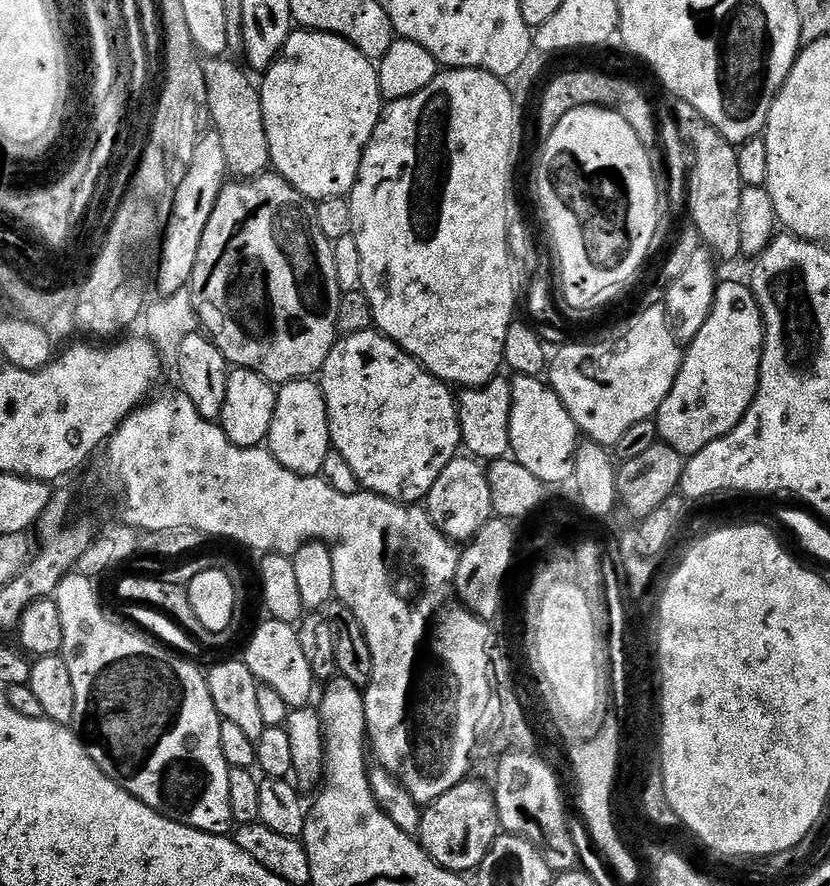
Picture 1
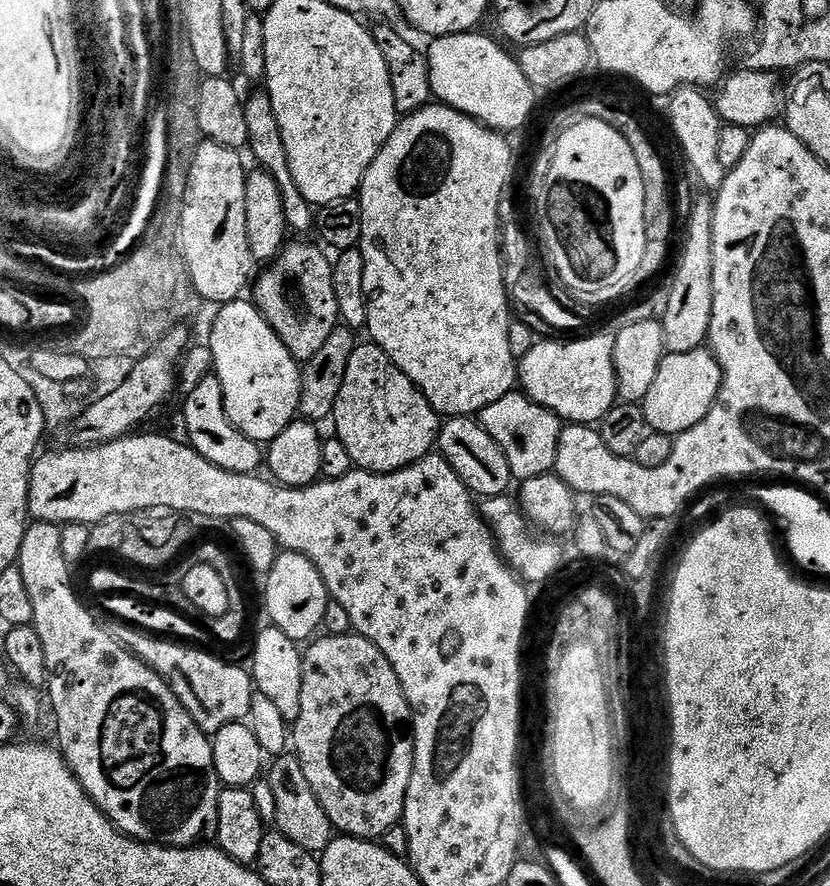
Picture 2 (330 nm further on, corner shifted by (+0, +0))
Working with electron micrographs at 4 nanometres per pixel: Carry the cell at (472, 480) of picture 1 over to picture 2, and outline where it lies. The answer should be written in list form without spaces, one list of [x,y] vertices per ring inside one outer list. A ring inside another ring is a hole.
[[[454,416],[443,421],[438,441],[439,455],[462,478],[462,482],[468,487],[469,492],[480,498],[490,496],[502,496],[509,491],[508,488],[514,484],[514,477],[510,470],[510,462],[506,462],[506,454],[486,434],[486,430],[480,424],[479,419],[470,416]]]

